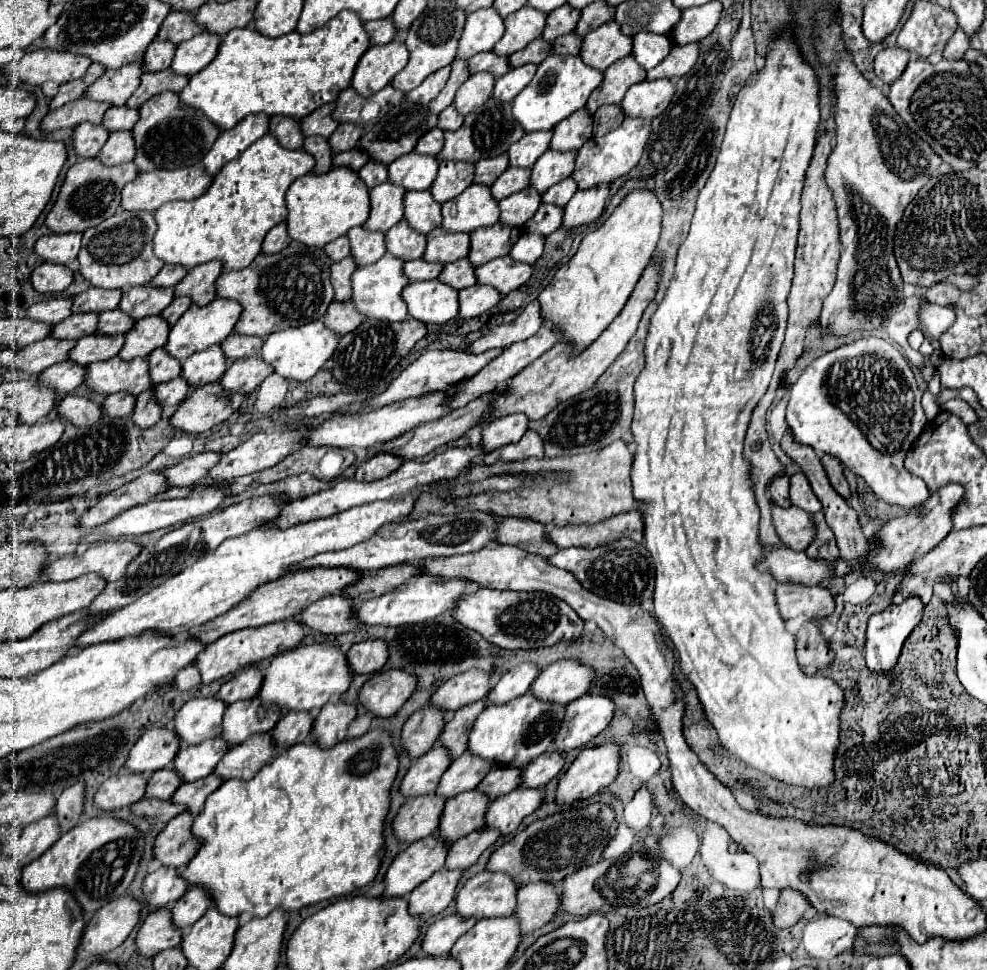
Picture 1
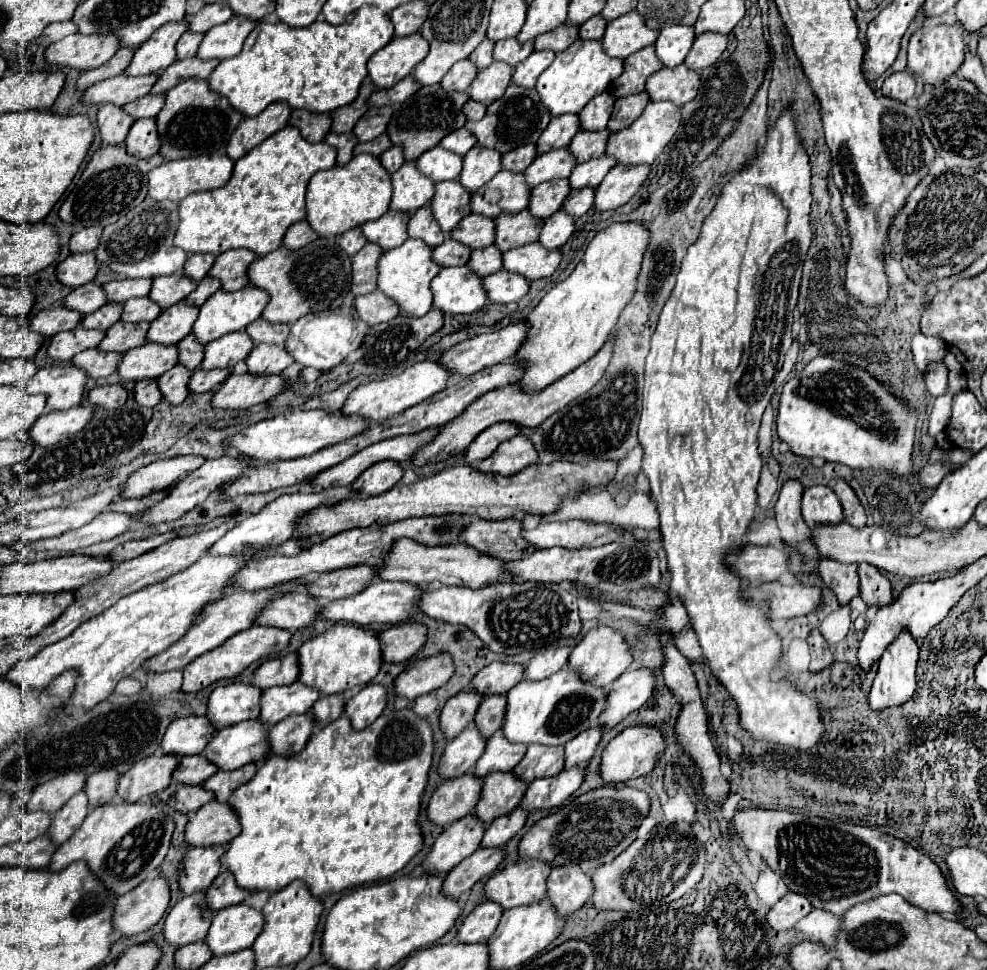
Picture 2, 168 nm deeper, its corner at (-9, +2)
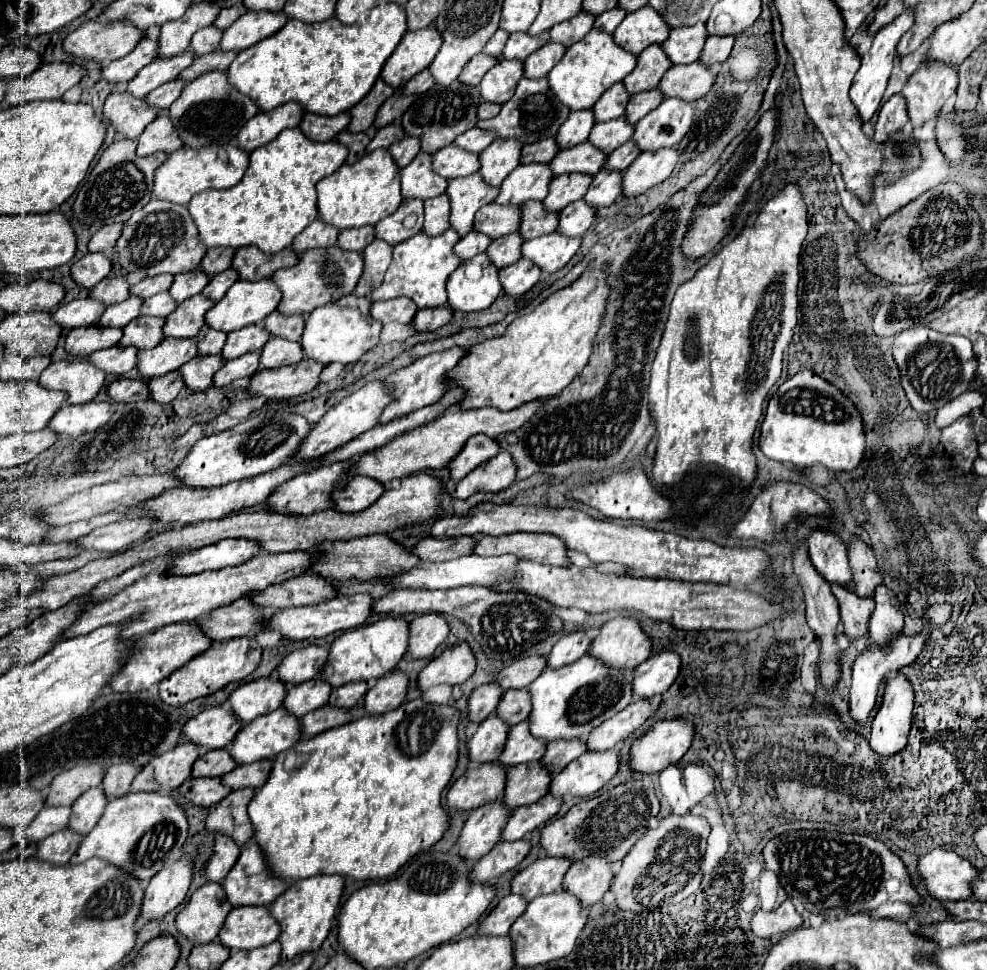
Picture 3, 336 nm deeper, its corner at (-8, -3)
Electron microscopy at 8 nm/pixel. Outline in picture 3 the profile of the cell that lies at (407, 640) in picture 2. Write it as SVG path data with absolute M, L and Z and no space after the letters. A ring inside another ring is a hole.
M427 613L409 621L409 645L407 657L425 659L431 657L433 651L445 641L449 633L449 625L441 615Z

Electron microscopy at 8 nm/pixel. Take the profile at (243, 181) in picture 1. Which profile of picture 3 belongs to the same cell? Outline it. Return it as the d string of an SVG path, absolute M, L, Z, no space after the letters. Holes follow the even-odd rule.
M285 129L271 143L249 155L249 167L243 179L225 191L203 191L195 195L187 209L199 229L199 241L205 247L245 247L257 245L263 253L287 249L297 233L317 219L315 185L345 163L347 147L327 141L315 143L301 129Z

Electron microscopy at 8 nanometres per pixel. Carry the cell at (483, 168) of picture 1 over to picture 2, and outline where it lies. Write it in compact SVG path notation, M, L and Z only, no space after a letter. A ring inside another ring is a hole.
M526 144L520 148L514 148L512 152L506 152L502 156L502 168L514 170L514 172L524 172L534 160L536 160L536 144Z

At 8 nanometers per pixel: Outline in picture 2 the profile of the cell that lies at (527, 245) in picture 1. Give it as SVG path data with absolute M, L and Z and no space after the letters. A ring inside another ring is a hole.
M558 210L550 218L546 218L546 224L540 234L540 242L552 250L562 246L572 236L572 232L574 232L574 218L568 212Z

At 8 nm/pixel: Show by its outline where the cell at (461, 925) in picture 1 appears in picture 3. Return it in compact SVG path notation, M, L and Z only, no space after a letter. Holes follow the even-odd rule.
M507 895L499 901L497 907L493 907L489 911L489 915L485 915L479 923L477 935L485 937L485 935L507 935L509 927L513 925L513 921L525 911L527 901L521 895Z

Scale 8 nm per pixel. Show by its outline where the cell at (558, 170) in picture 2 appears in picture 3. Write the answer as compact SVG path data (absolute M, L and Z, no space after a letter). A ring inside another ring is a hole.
M583 141L575 147L569 149L561 149L553 161L549 163L553 177L559 177L563 173L585 173L585 175L595 175L601 171L603 161L605 161L605 153L601 153L599 149L595 149L589 141Z

